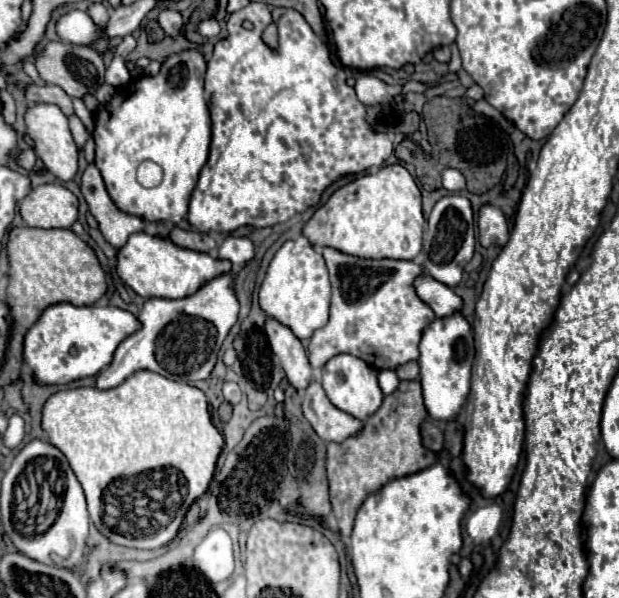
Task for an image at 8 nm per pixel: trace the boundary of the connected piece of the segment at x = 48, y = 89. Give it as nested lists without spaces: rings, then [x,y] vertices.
[[[31,85],[31,87],[27,87],[27,99],[31,103],[53,103],[53,105],[59,105],[59,109],[67,117],[73,115],[71,97],[61,87],[55,87],[55,85]]]

